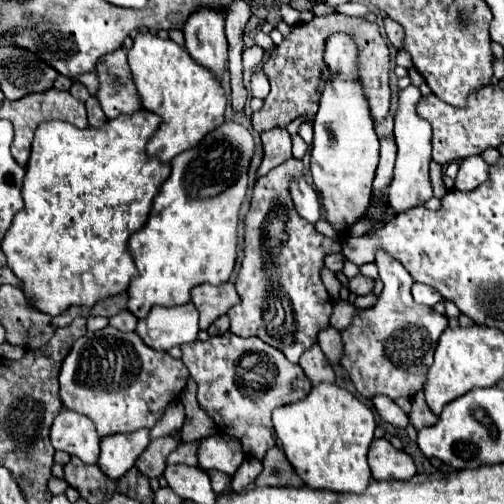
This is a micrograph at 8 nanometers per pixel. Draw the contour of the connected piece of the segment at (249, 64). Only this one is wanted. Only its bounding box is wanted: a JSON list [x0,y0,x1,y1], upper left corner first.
[242,46,264,70]

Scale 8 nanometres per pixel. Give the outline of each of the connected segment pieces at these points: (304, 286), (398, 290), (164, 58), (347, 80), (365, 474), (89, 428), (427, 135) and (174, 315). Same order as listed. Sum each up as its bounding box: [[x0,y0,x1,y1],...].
[[228,158,340,364],[340,252,448,400],[128,32,226,162],[312,32,378,232],[272,382,376,494],[50,408,100,464],[388,86,432,212],[138,304,198,350]]

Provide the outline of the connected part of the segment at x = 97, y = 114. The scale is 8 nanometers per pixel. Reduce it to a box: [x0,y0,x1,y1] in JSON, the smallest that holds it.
[86,96,106,128]

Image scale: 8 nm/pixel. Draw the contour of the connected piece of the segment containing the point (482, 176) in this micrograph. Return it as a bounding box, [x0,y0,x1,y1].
[456,156,490,192]

